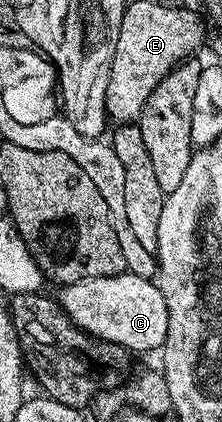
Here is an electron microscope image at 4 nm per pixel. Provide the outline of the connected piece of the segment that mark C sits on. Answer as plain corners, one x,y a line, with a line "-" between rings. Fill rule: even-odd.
129,271
110,277
86,278
80,282
65,284
59,291
58,302
68,319
77,328
100,340
120,344
129,352
152,351
163,348
166,341
166,297
162,297
159,286
152,279
143,279

